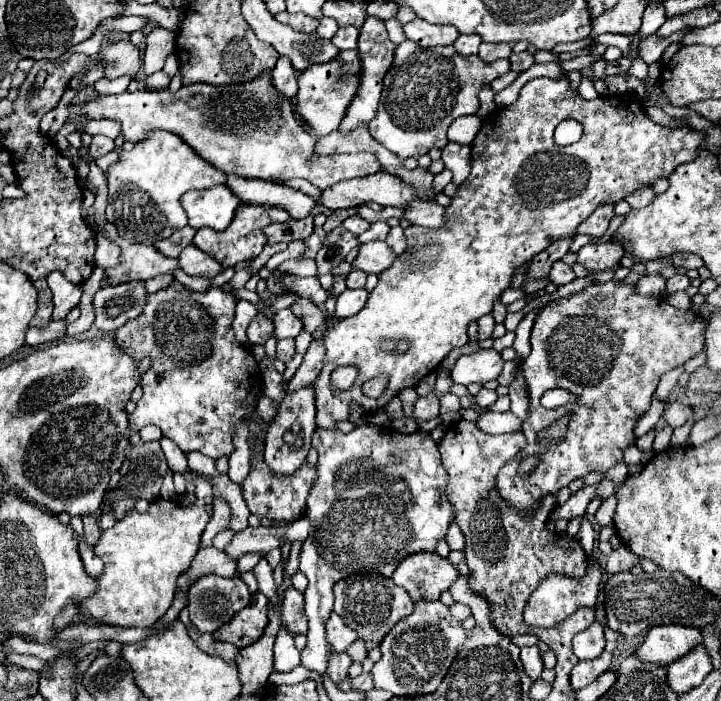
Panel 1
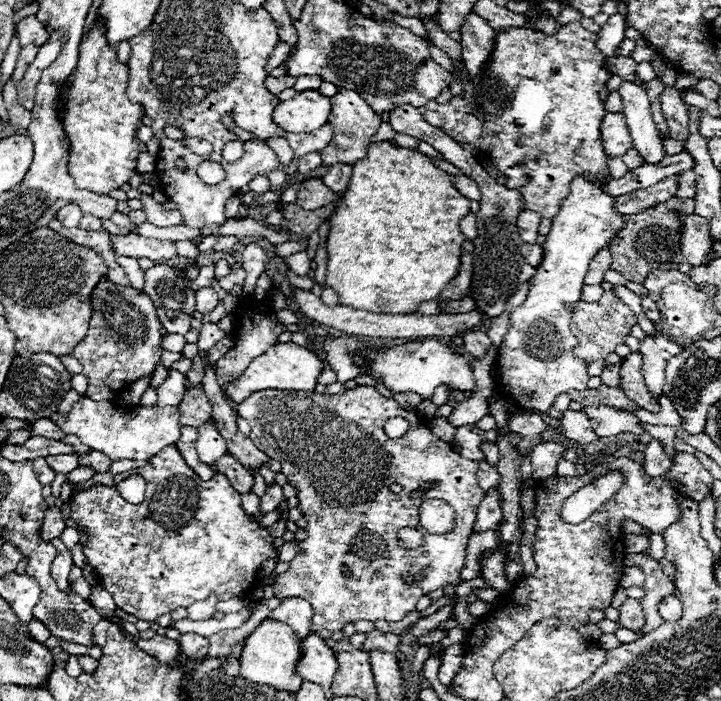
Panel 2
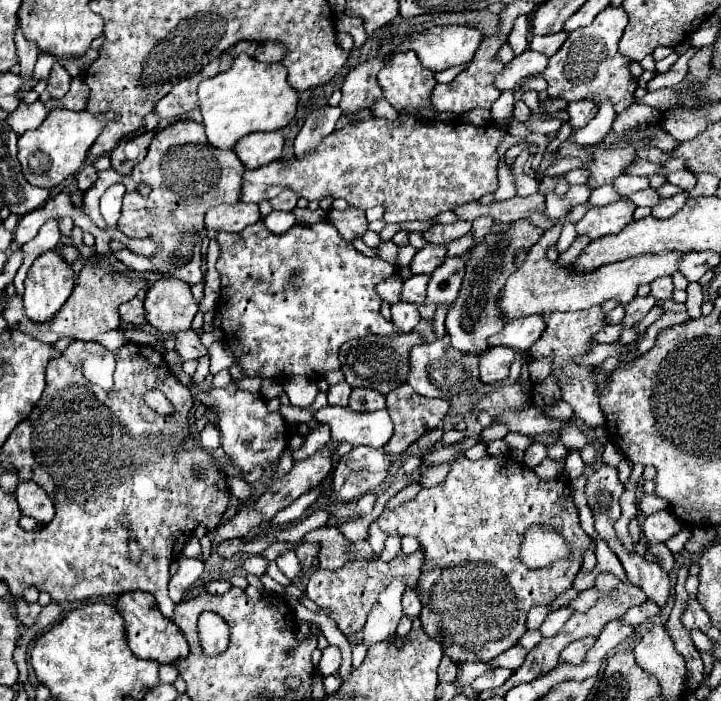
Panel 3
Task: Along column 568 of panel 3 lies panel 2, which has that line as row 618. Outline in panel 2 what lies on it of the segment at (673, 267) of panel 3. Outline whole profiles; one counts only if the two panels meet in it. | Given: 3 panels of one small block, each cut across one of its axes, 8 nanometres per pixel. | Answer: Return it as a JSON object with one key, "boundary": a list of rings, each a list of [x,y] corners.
{"boundary":[[[284,598],[276,610],[270,614],[272,620],[288,624],[298,640],[304,640],[310,634],[312,624],[312,606],[304,598]]]}

